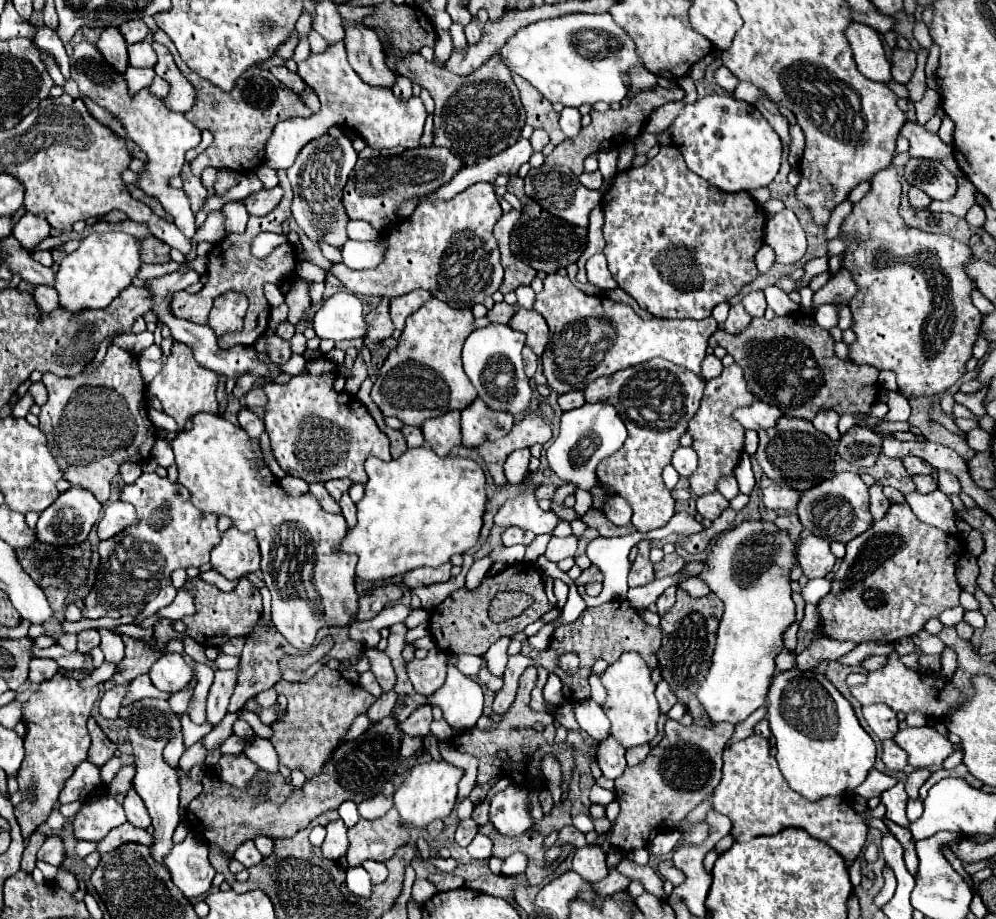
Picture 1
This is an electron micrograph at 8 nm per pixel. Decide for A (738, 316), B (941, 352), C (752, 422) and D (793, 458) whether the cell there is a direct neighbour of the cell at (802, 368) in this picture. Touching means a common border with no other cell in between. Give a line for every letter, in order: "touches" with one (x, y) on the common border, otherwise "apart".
A: touches (737, 332)
B: touches (864, 363)
C: touches (771, 404)
D: touches (797, 417)

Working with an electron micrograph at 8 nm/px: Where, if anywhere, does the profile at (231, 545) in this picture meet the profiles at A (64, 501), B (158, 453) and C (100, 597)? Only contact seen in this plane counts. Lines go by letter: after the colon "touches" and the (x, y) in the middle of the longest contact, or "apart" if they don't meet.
A: apart
B: apart
C: touches (213, 548)

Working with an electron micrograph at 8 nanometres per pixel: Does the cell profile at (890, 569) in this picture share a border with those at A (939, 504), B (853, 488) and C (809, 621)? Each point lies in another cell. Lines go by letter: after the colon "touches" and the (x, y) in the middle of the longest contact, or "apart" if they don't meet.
A: touches (926, 522)
B: touches (860, 534)
C: touches (820, 616)

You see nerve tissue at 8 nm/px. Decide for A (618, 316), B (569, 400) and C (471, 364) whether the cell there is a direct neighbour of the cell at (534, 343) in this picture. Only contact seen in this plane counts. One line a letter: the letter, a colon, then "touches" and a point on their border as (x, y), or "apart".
A: touches (547, 326)
B: apart
C: touches (520, 331)

